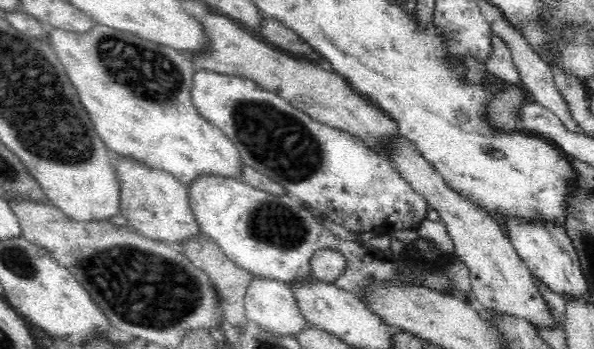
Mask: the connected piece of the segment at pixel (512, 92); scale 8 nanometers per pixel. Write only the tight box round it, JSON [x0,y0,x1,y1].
[485,85,530,131]

